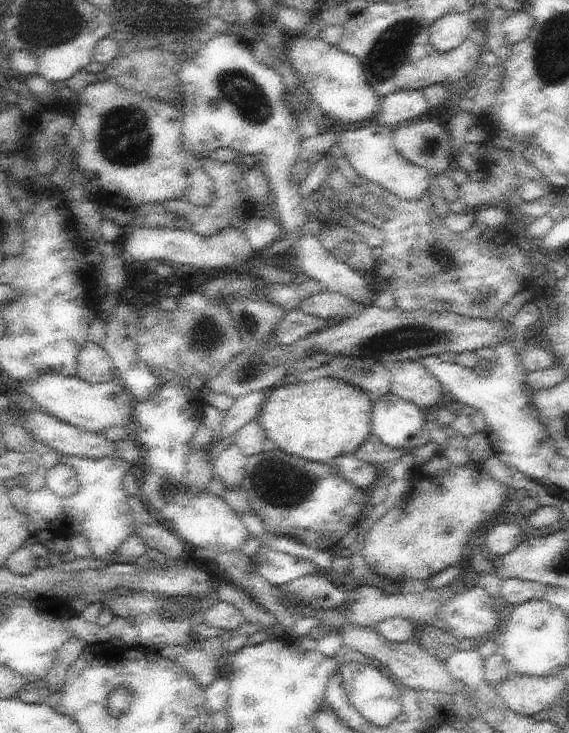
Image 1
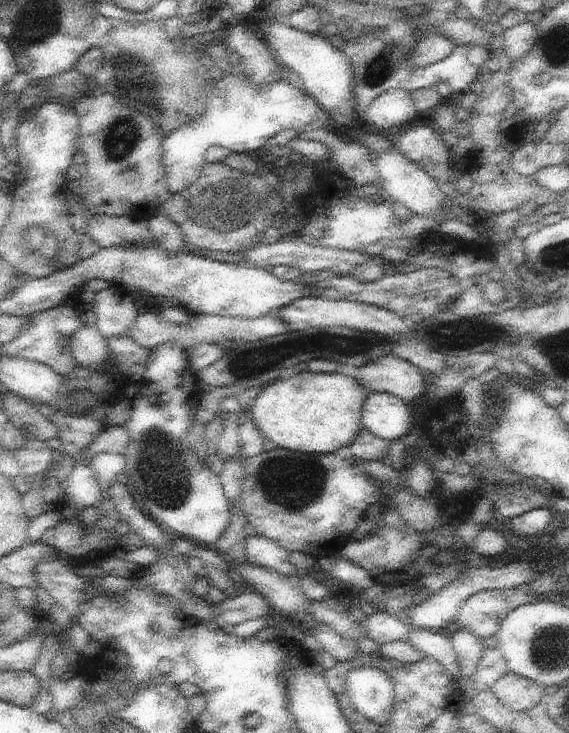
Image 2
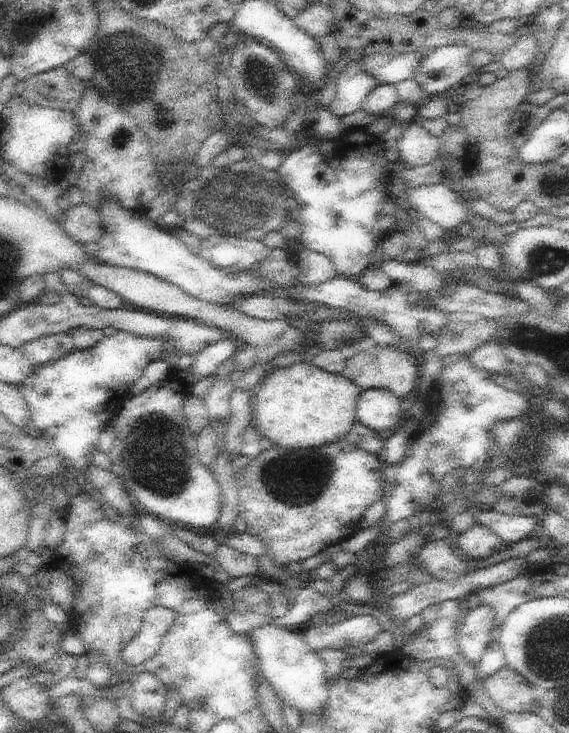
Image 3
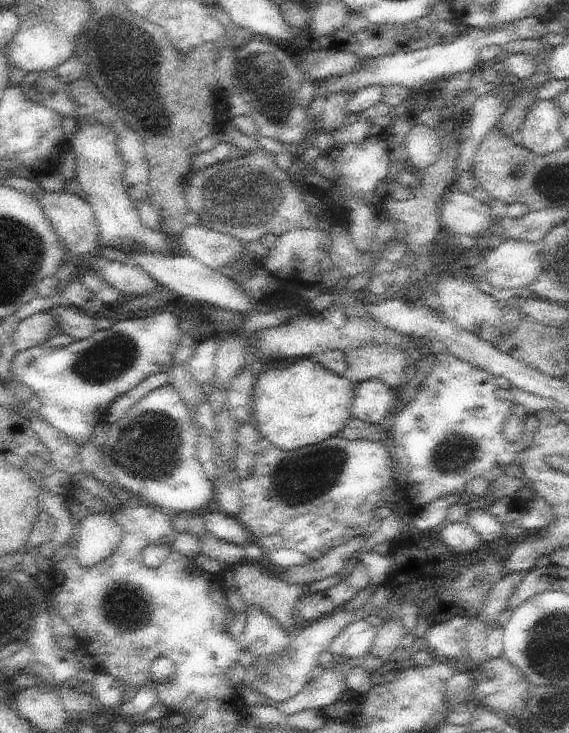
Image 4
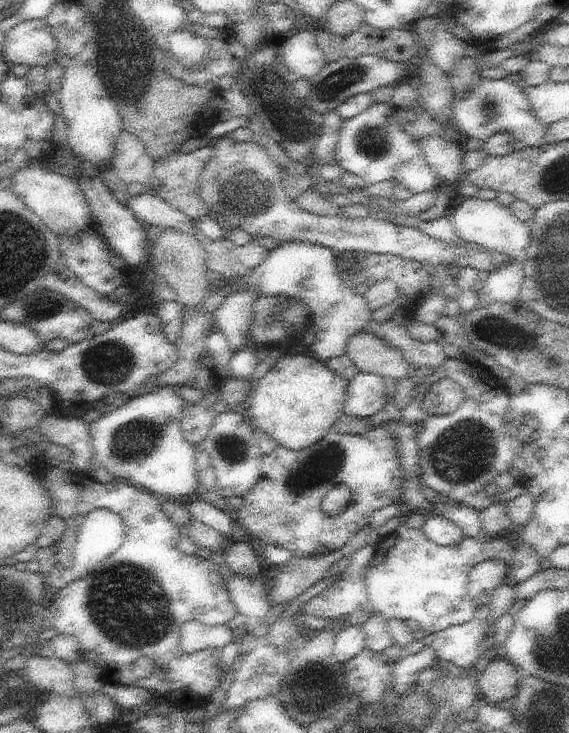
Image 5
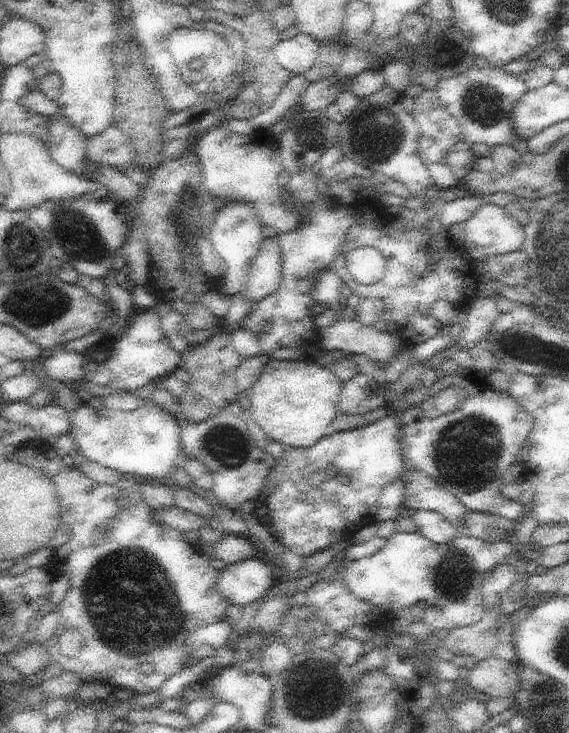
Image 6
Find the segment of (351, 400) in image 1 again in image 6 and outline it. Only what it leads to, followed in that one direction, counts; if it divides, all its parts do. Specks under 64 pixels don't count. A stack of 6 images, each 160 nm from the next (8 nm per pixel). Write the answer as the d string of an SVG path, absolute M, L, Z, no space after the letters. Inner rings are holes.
M273 357L245 394L252 420L274 441L291 447L311 447L328 435L330 425L341 411L343 382L329 367L312 361L281 361Z

